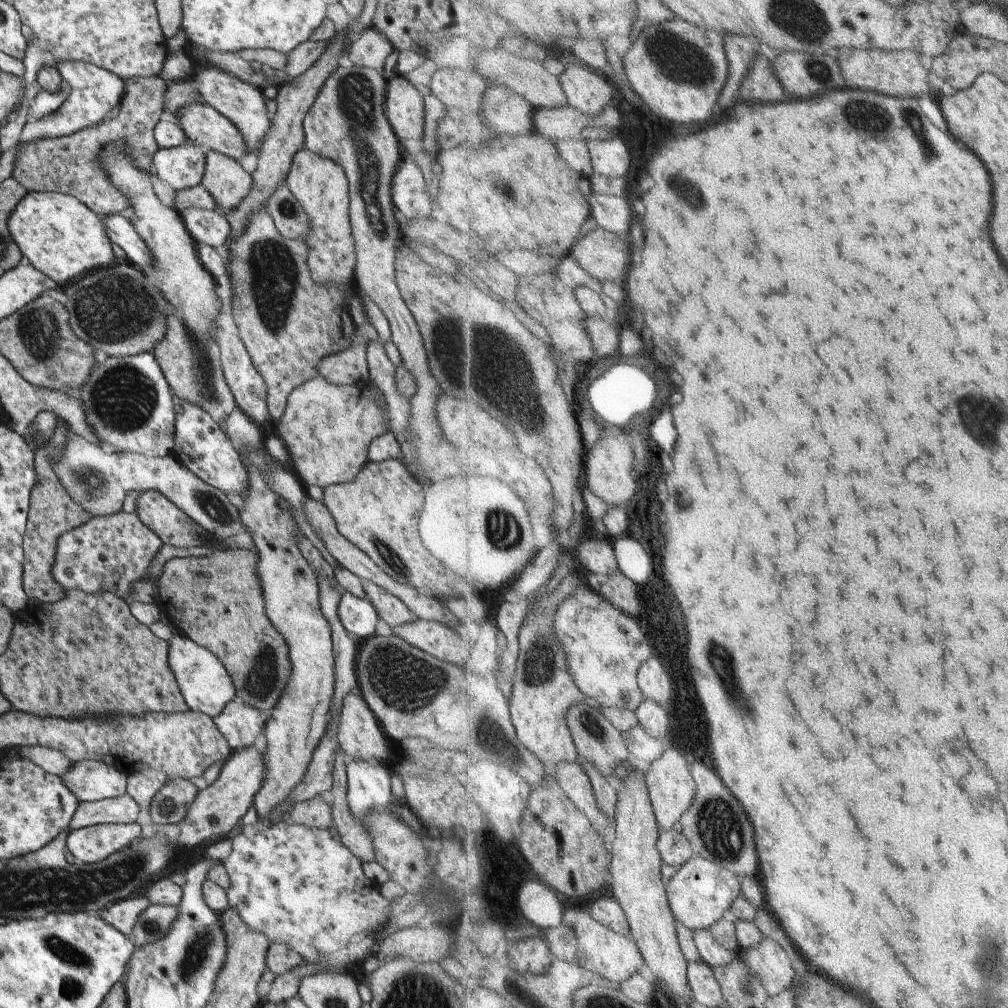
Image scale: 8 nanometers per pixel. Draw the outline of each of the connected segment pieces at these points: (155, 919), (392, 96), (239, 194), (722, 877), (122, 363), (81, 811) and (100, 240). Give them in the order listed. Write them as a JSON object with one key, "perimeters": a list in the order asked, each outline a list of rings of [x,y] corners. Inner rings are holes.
{"perimeters":[[[[151,905],[138,916],[132,926],[129,938],[132,945],[139,949],[144,944],[151,944],[164,937],[175,922],[178,914],[177,905]]],[[[395,76],[391,80],[386,81],[384,92],[383,112],[393,134],[400,144],[405,140],[412,138],[413,140],[421,139],[423,132],[423,98],[419,96],[419,92],[415,87],[411,86],[407,79],[401,76]]],[[[207,150],[204,154],[204,173],[201,177],[200,183],[203,188],[216,200],[218,204],[217,210],[225,216],[229,209],[236,207],[236,204],[243,198],[252,185],[252,178],[236,160],[225,156],[224,154]]],[[[695,854],[671,877],[667,883],[666,893],[677,922],[683,923],[695,933],[729,916],[729,910],[735,899],[742,894],[742,883],[739,877],[731,875],[728,870],[723,870],[713,861]]],[[[152,351],[130,357],[107,357],[103,362],[95,363],[90,370],[86,383],[80,388],[78,405],[90,429],[105,443],[101,448],[117,453],[164,457],[171,454],[174,441],[174,399],[169,396],[168,387]]],[[[127,794],[98,801],[78,802],[66,826],[67,832],[103,823],[133,823],[139,805]]],[[[27,191],[7,215],[6,230],[18,246],[24,261],[56,282],[59,287],[89,271],[109,267],[118,261],[111,251],[111,242],[107,238],[104,224],[99,216],[91,212],[80,200],[65,193]]]]}

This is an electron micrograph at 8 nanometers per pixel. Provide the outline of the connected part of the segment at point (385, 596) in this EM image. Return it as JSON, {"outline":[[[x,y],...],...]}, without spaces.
{"outline":[[[362,581],[363,593],[373,605],[376,615],[391,629],[415,620],[414,614],[402,602],[384,588]]]}

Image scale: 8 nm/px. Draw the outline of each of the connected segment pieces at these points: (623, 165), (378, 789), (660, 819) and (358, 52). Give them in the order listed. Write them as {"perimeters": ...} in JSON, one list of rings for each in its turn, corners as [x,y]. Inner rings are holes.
{"perimeters":[[[[588,140],[594,172],[607,178],[625,178],[633,164],[631,152],[621,140]]],[[[352,759],[344,766],[346,774],[346,802],[355,820],[377,807],[389,804],[390,767],[379,761],[372,763]]],[[[665,745],[660,757],[649,762],[645,782],[647,792],[650,792],[651,806],[654,808],[655,822],[658,822],[661,830],[671,830],[691,808],[696,795],[696,782],[692,777],[690,766],[675,748]]],[[[372,29],[360,33],[353,47],[347,52],[346,63],[356,67],[376,70],[381,74],[382,57],[391,50],[387,40],[380,38]]]]}

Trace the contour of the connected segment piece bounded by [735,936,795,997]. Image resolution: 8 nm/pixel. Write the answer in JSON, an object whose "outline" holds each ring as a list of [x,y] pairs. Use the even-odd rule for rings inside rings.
{"outline":[[[763,936],[760,943],[755,946],[741,947],[735,954],[740,954],[740,959],[752,970],[759,978],[765,980],[764,987],[770,997],[781,994],[792,984],[795,973],[793,972],[792,960],[787,956],[785,948],[779,941]]]}

